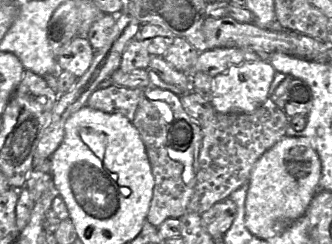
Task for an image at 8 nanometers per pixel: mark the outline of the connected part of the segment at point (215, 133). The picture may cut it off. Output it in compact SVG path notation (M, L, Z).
M267 99L249 113L214 112L202 127L202 145L199 153L199 171L188 210L203 214L249 182L251 171L259 157L286 135L290 118L277 104Z

